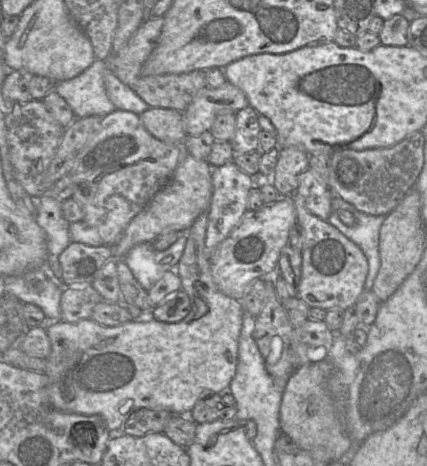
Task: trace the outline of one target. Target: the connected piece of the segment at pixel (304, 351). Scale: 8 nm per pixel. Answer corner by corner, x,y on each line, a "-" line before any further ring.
308,319
303,325
295,326
291,335
291,345
296,356
296,364
303,366
329,358
333,341
334,332
324,321

